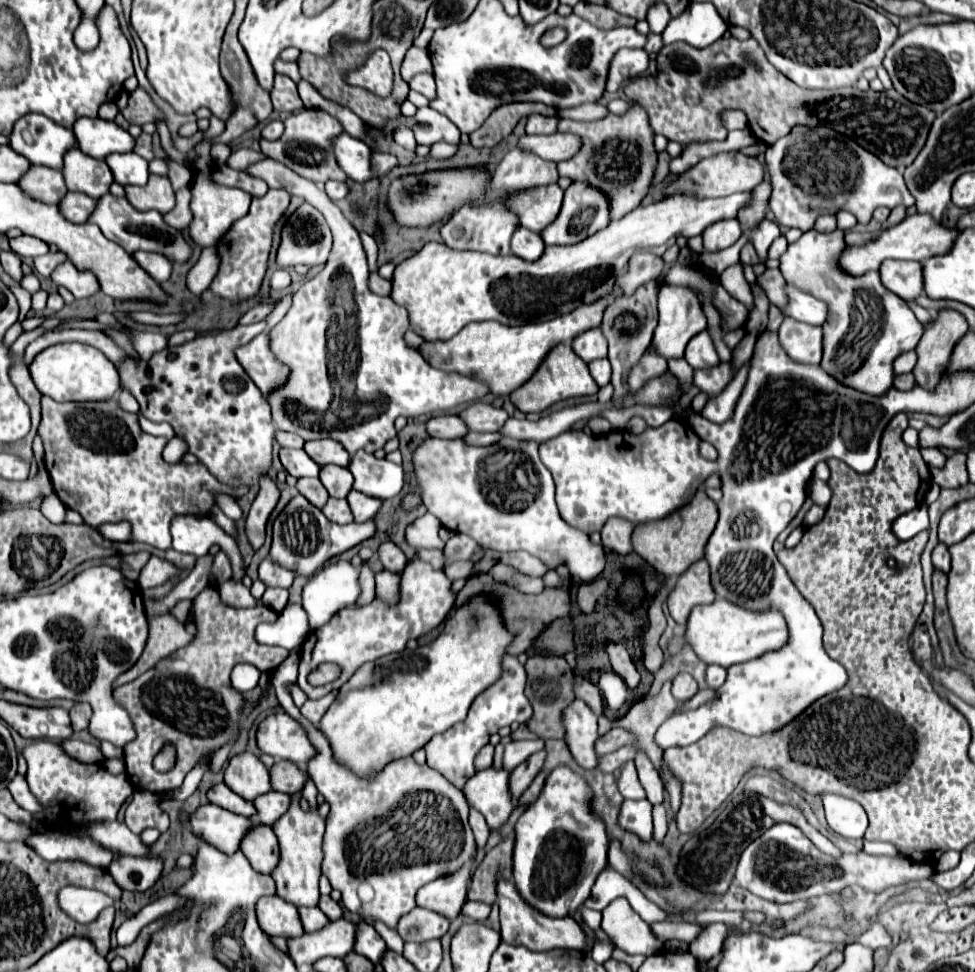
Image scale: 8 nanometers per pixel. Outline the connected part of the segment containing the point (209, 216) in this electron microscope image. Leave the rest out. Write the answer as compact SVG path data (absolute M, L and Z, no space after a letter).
M216 116L210 118L210 126L206 130L206 136L204 136L204 142L198 144L194 150L194 160L192 160L192 182L190 182L190 190L192 190L192 214L194 214L194 220L190 224L190 236L194 238L196 244L200 244L202 248L206 246L216 246L218 240L224 236L224 232L228 232L228 228L232 226L232 222L236 222L238 218L246 216L248 214L248 208L250 208L250 200L252 196L248 196L248 192L244 190L238 190L238 188L224 188L224 186L218 186L214 182L208 180L210 172L212 172L212 158L210 158L210 146L206 144L210 138L216 138L220 132L224 130L224 122L218 120Z

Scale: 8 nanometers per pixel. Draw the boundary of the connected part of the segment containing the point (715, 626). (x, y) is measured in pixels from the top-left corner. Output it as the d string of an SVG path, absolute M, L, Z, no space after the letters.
M716 600L714 604L696 606L692 610L686 626L686 642L690 642L694 652L706 664L732 666L754 660L764 652L780 650L788 642L788 626L784 616L776 608L752 612L728 600Z

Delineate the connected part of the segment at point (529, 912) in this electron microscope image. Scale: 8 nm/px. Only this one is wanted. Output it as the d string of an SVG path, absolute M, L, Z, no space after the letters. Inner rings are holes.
M498 876L496 882L496 892L498 892L498 906L500 906L500 924L502 924L502 940L508 944L518 944L526 946L530 950L542 952L542 950L554 950L554 948L566 948L566 950L584 950L584 932L576 924L574 918L550 918L530 906L520 892L516 890L514 882L506 880L504 876Z

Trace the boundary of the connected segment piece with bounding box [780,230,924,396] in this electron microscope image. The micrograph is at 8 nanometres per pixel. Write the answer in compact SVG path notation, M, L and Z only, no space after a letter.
M816 230L804 232L802 238L788 246L780 256L780 272L788 284L812 292L812 296L828 304L828 318L824 322L824 356L820 366L848 388L870 396L882 396L892 388L892 362L918 346L924 334L910 306L894 292L884 288L878 272L868 272L860 278L844 276L836 266L836 256L846 248L844 232L834 230L822 234Z

